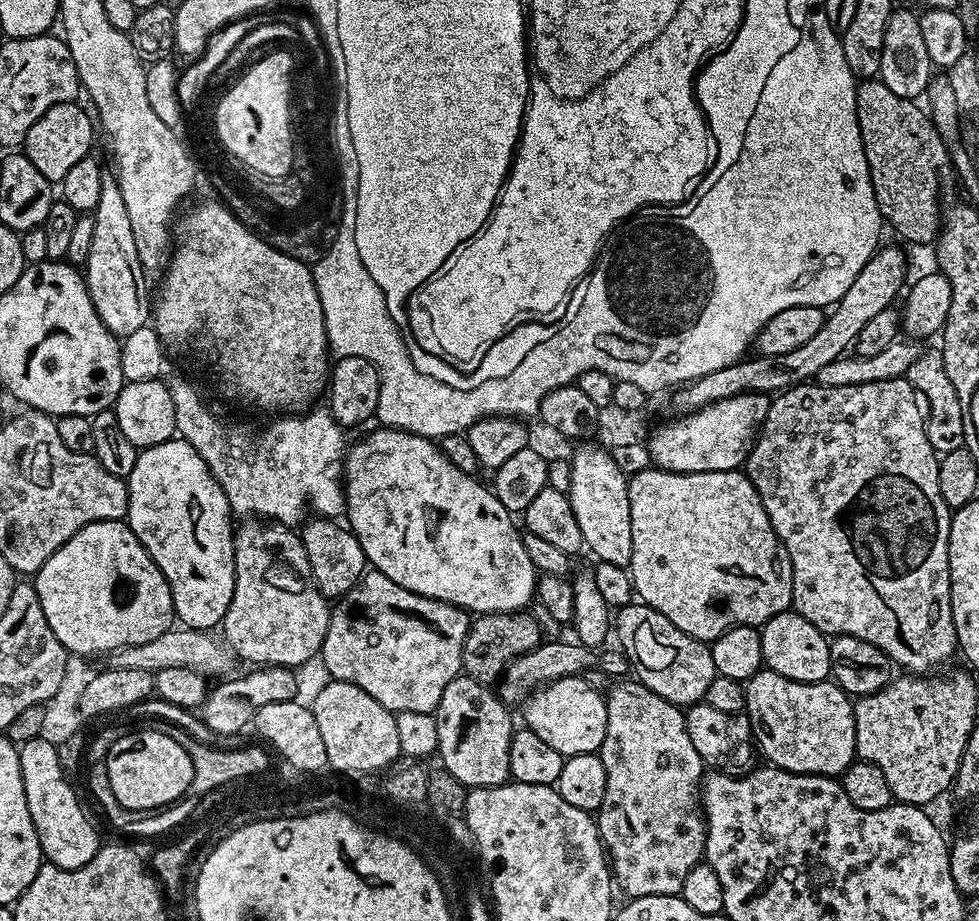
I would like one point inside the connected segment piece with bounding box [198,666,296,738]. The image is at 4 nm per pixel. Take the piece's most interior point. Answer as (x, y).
(225, 709)

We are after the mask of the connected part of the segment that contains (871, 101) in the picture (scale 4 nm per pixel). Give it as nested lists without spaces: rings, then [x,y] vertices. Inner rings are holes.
[[[864,78],[856,86],[856,117],[860,127],[862,146],[874,186],[874,198],[883,223],[888,224],[904,240],[912,244],[931,245],[940,234],[942,203],[940,204],[940,179],[948,172],[949,157],[946,144],[939,137],[927,111],[919,112],[916,100],[898,98],[879,78]]]

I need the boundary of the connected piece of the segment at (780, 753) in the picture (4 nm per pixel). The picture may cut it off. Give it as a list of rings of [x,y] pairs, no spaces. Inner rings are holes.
[[[764,666],[759,672],[755,672],[746,683],[743,685],[745,694],[745,704],[743,711],[748,717],[750,726],[752,727],[752,734],[754,737],[754,744],[757,749],[764,751],[764,756],[769,765],[784,768],[787,772],[806,772],[813,776],[830,776],[833,778],[843,777],[844,772],[848,769],[853,760],[857,759],[856,755],[856,731],[854,730],[854,704],[850,699],[848,693],[843,692],[835,682],[828,680],[819,680],[816,684],[807,684],[806,682],[798,682],[786,678],[782,674],[778,674],[772,668]]]

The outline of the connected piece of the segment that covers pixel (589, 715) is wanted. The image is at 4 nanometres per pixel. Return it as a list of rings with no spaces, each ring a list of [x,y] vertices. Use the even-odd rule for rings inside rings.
[[[567,676],[536,689],[523,705],[523,723],[542,742],[554,746],[565,758],[583,752],[599,753],[606,738],[606,700],[580,676]]]

